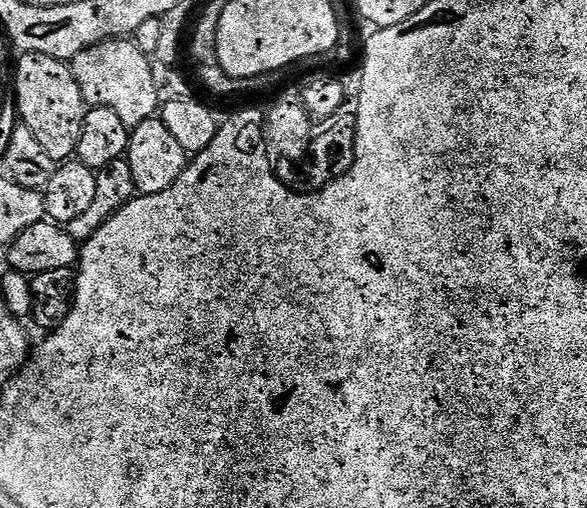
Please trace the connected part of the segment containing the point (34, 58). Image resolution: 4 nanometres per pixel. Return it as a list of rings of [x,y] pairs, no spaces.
[[[25,52],[16,64],[16,104],[20,107],[19,119],[42,142],[46,154],[57,162],[68,162],[76,156],[76,147],[80,142],[80,135],[84,126],[86,105],[82,98],[82,90],[78,90],[78,82],[74,78],[71,67],[63,60],[55,60],[46,54]]]

